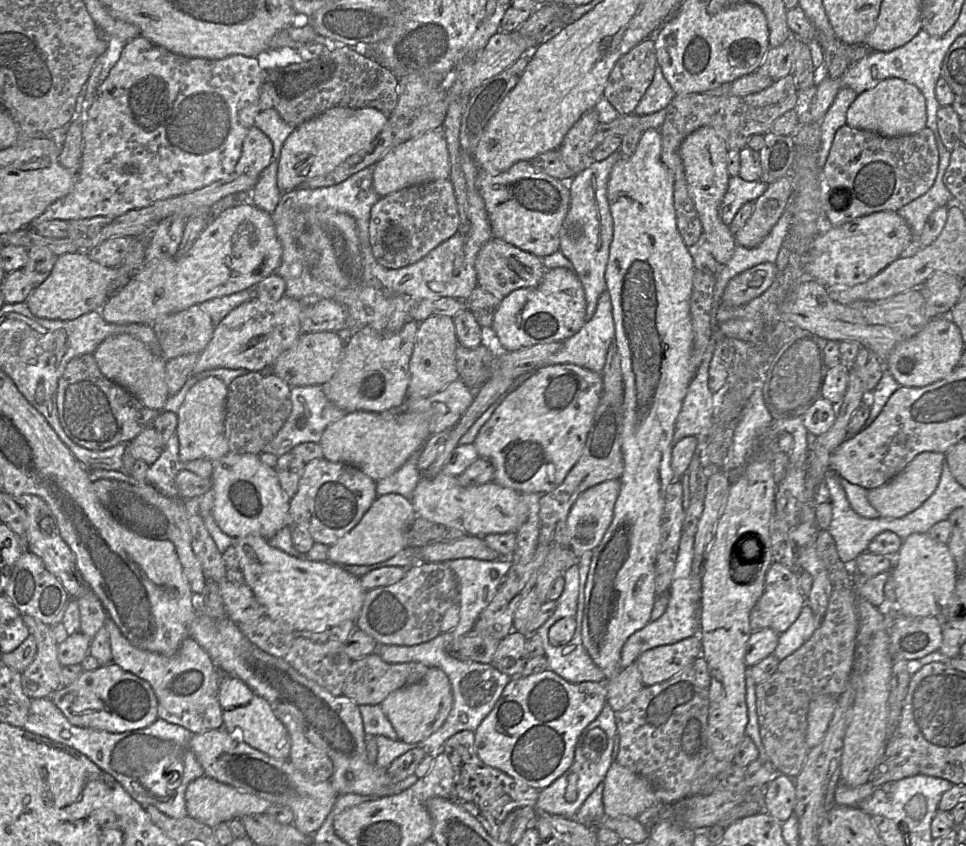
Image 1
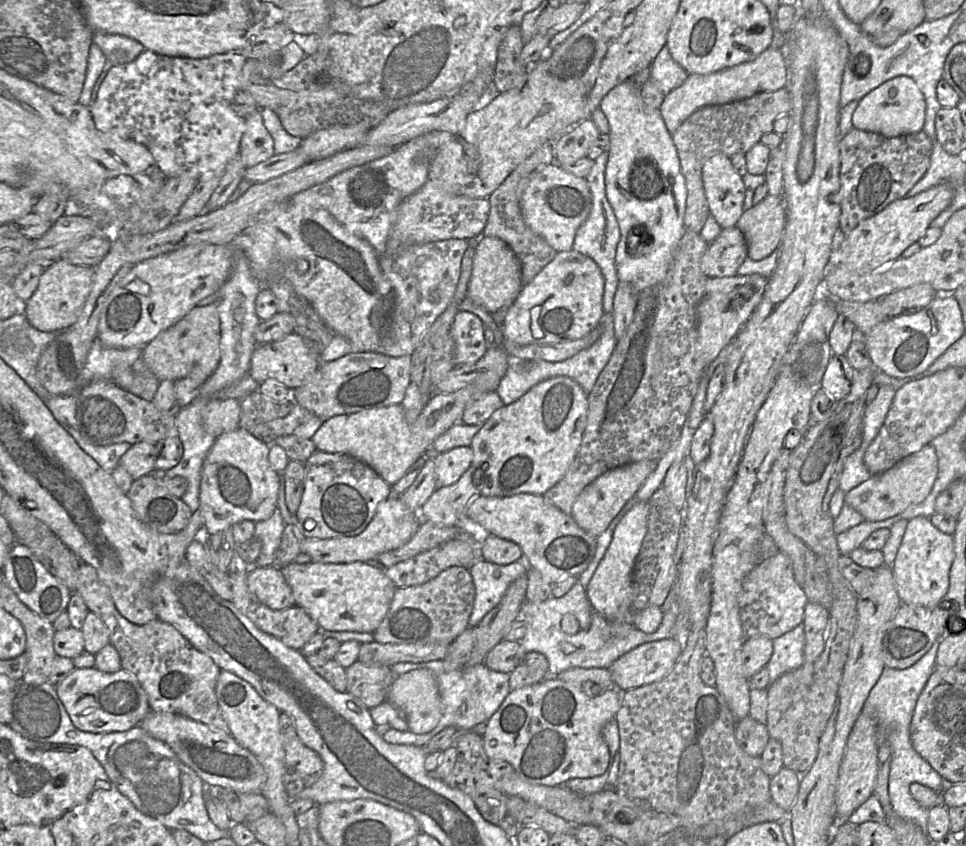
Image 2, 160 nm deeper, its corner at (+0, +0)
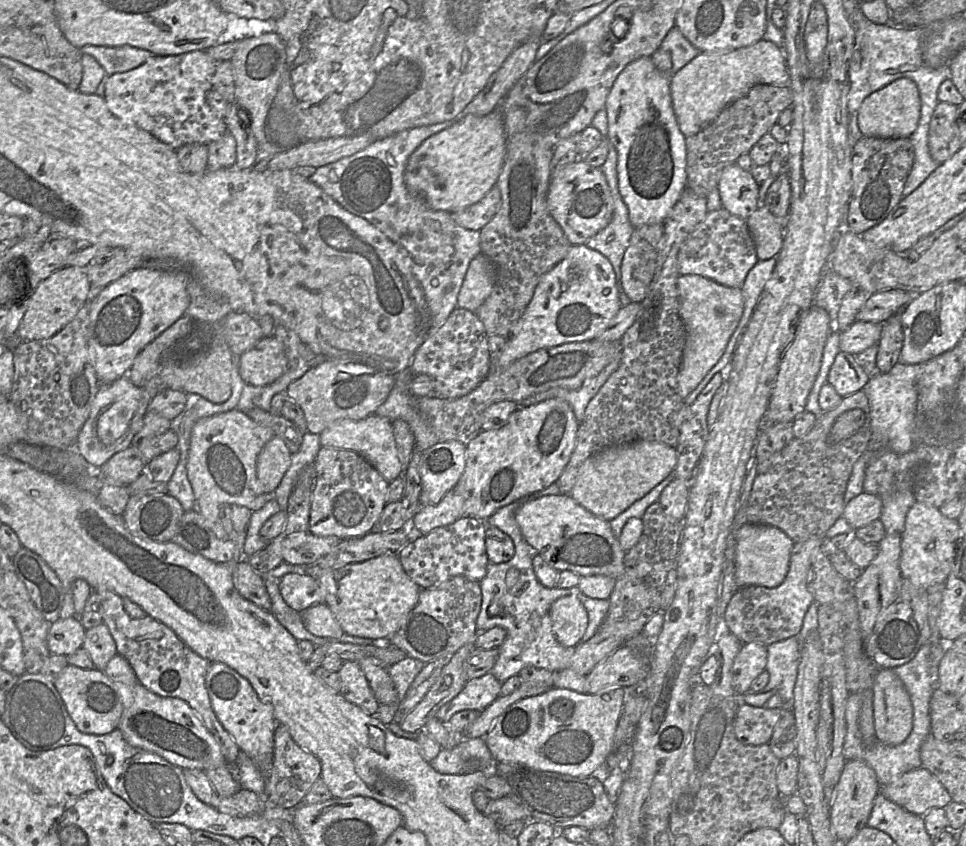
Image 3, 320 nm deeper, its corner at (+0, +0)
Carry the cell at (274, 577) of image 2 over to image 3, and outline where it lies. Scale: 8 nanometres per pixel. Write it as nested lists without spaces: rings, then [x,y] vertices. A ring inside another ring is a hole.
[[[287,573],[281,577],[279,589],[284,601],[299,613],[324,603],[324,591],[311,574]]]

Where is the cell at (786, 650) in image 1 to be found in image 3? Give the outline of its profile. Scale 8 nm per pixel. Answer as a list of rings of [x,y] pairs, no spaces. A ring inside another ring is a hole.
[[[796,636],[767,645],[769,681],[760,692],[775,691],[784,703],[792,703],[799,662],[800,644]]]

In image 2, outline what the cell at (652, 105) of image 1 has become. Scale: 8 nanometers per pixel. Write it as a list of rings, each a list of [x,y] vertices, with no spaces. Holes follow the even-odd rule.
[[[666,44],[656,56],[650,70],[650,80],[664,95],[668,95],[672,90],[683,85],[690,75],[674,60]]]

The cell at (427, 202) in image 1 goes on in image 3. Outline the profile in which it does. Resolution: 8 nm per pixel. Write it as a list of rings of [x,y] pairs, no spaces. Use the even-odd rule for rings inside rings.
[[[495,185],[479,202],[451,212],[451,218],[465,229],[480,231],[495,216],[500,204],[501,193]]]

